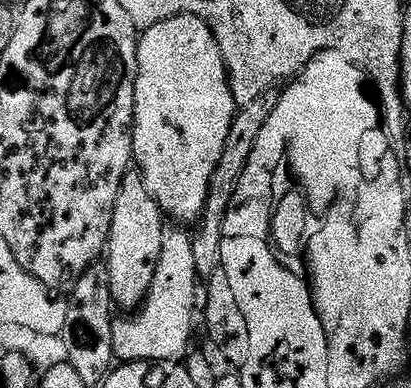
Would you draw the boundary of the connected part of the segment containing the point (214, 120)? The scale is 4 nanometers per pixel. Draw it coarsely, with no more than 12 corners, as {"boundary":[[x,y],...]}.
{"boundary":[[196,16],[139,37],[133,160],[202,217],[237,105]]}

